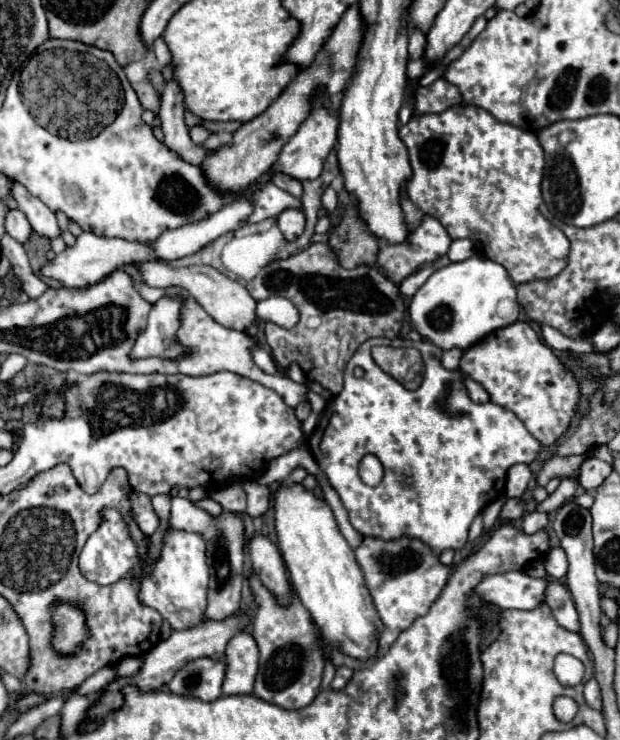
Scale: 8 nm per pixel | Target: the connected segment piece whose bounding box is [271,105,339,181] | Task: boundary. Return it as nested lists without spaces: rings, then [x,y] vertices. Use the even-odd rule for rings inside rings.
[[[323,105],[315,107],[311,111],[311,115],[301,123],[299,131],[289,139],[289,143],[283,145],[281,155],[279,155],[279,159],[271,171],[283,171],[283,173],[287,173],[299,181],[319,177],[329,151],[333,149],[333,145],[337,141],[337,127],[339,127],[339,117],[333,109],[327,109]]]

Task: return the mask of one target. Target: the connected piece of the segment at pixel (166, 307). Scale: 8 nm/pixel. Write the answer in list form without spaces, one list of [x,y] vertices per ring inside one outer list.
[[[159,299],[147,321],[147,329],[137,337],[135,347],[131,351],[131,357],[169,357],[175,359],[183,355],[183,347],[179,345],[175,331],[179,327],[179,305],[181,301],[175,299]]]

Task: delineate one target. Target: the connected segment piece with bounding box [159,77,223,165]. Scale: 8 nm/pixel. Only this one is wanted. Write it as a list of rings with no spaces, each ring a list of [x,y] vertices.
[[[169,77],[165,81],[165,89],[161,93],[161,129],[165,135],[165,145],[179,153],[185,161],[193,165],[201,165],[205,159],[205,151],[219,149],[223,143],[219,135],[209,135],[205,145],[193,145],[189,139],[187,125],[183,121],[183,107],[185,107],[185,95],[177,83],[175,77]]]

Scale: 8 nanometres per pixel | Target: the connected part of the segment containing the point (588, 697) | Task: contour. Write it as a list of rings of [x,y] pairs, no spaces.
[[[595,677],[585,683],[585,701],[593,709],[601,709],[601,691],[599,691],[599,683],[595,681]]]

